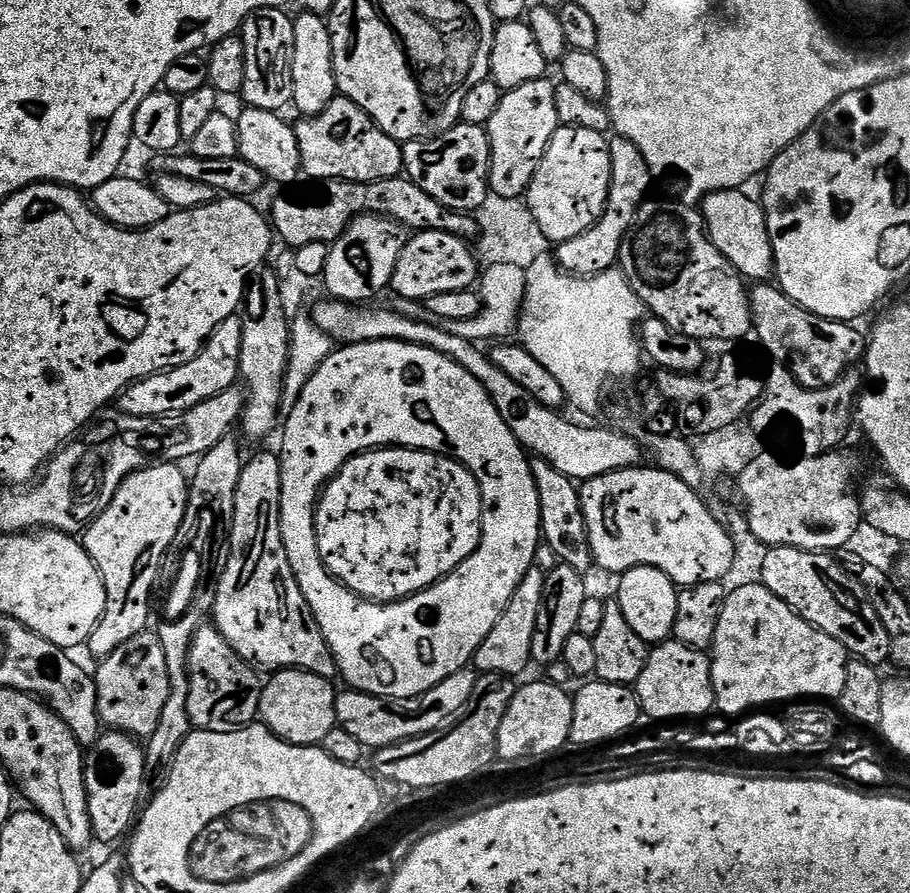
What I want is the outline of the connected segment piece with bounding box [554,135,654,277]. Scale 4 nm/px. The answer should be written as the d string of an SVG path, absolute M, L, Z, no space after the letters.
M617 135L615 139L608 146L610 190L603 214L594 226L590 226L590 230L578 234L578 238L570 238L555 245L554 248L554 259L559 264L561 272L566 272L570 276L597 276L617 267L626 230L630 230L634 214L641 204L649 199L648 187L653 187L654 184L650 170L646 166L646 158L642 158L642 150L638 150L638 146L634 146L634 142L630 142L625 136Z

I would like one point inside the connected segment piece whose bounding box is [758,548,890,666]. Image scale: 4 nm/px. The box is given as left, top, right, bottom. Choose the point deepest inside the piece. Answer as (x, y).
(814, 584)

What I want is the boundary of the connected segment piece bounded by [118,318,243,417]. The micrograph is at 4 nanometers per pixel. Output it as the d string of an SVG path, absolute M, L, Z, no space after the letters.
M239 319L222 322L218 330L208 339L202 351L190 362L177 368L155 373L124 389L118 397L119 411L128 416L165 417L175 413L190 411L200 402L214 398L234 384L228 377L228 368L235 369L240 354L240 335L243 326Z

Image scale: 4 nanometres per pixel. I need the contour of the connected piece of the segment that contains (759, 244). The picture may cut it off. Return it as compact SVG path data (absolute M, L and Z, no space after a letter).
M738 188L708 193L702 201L704 227L708 229L713 246L732 263L745 281L768 282L774 276L768 223L761 201L751 200L746 193Z

